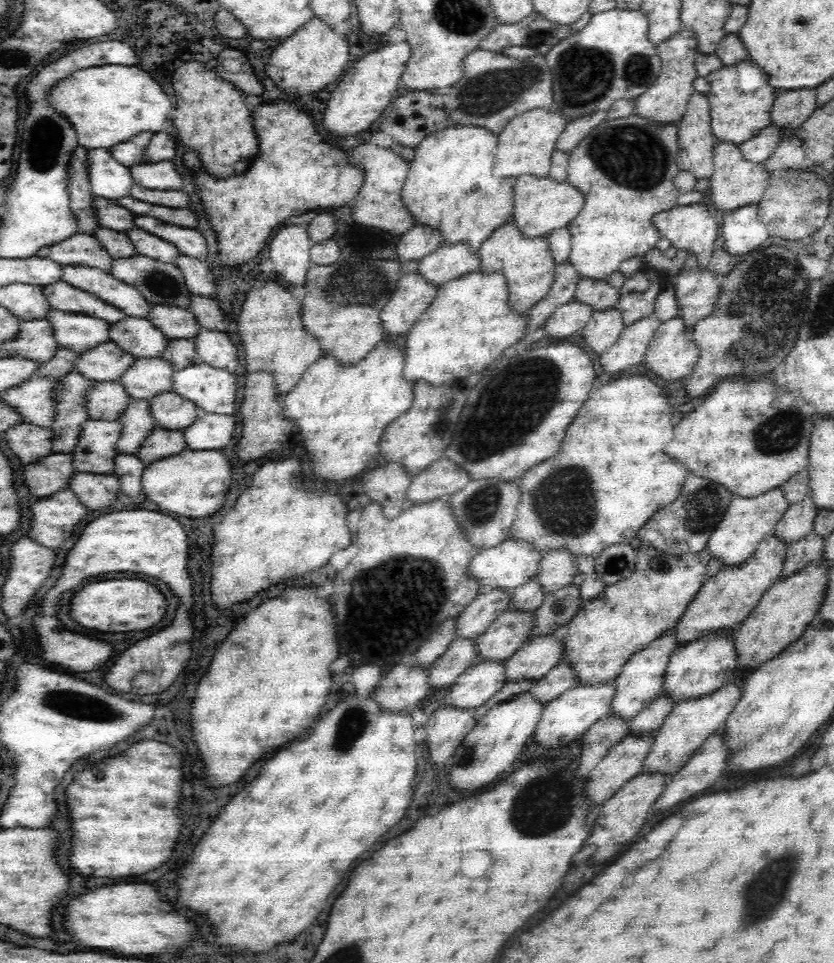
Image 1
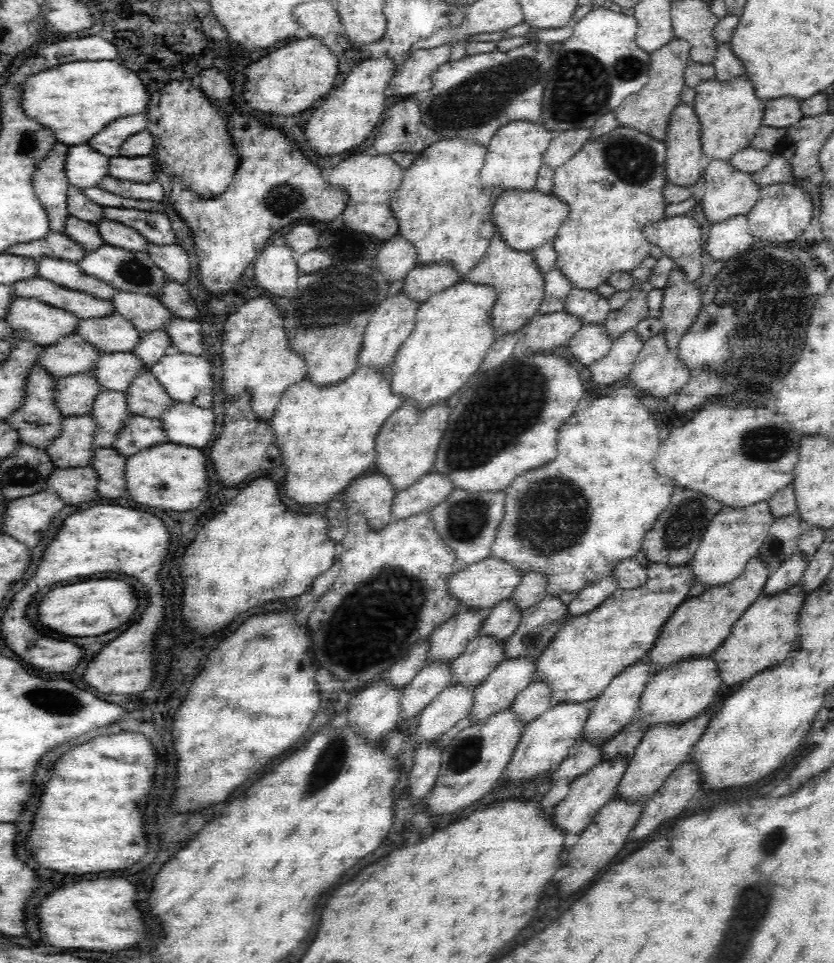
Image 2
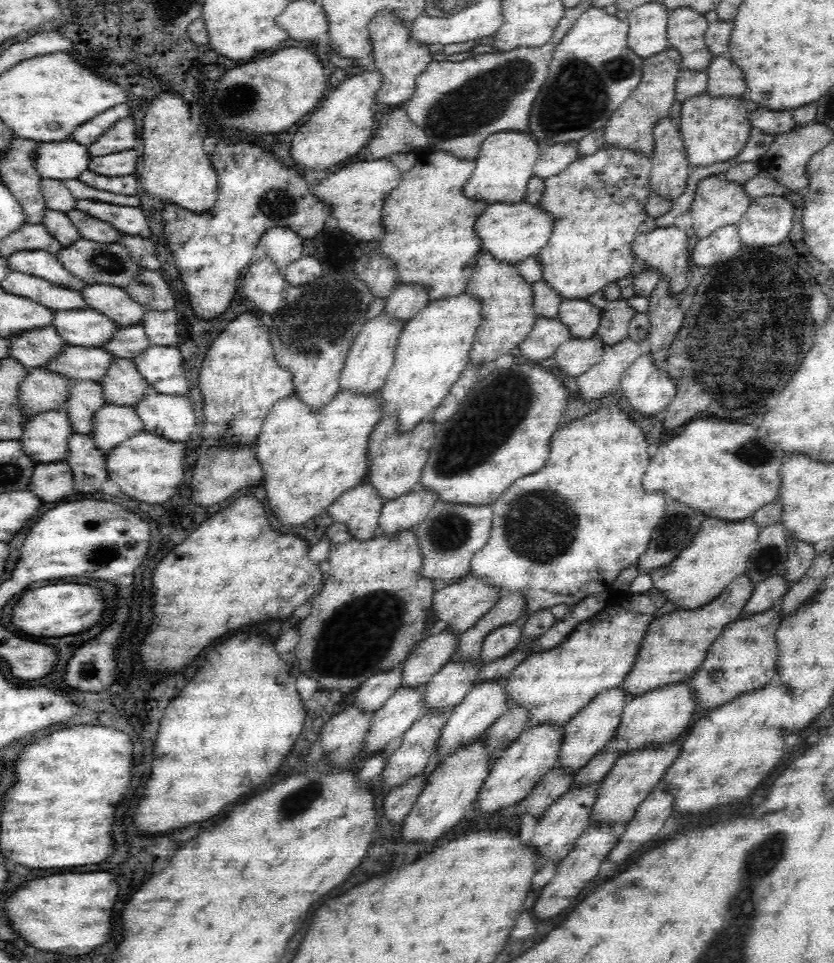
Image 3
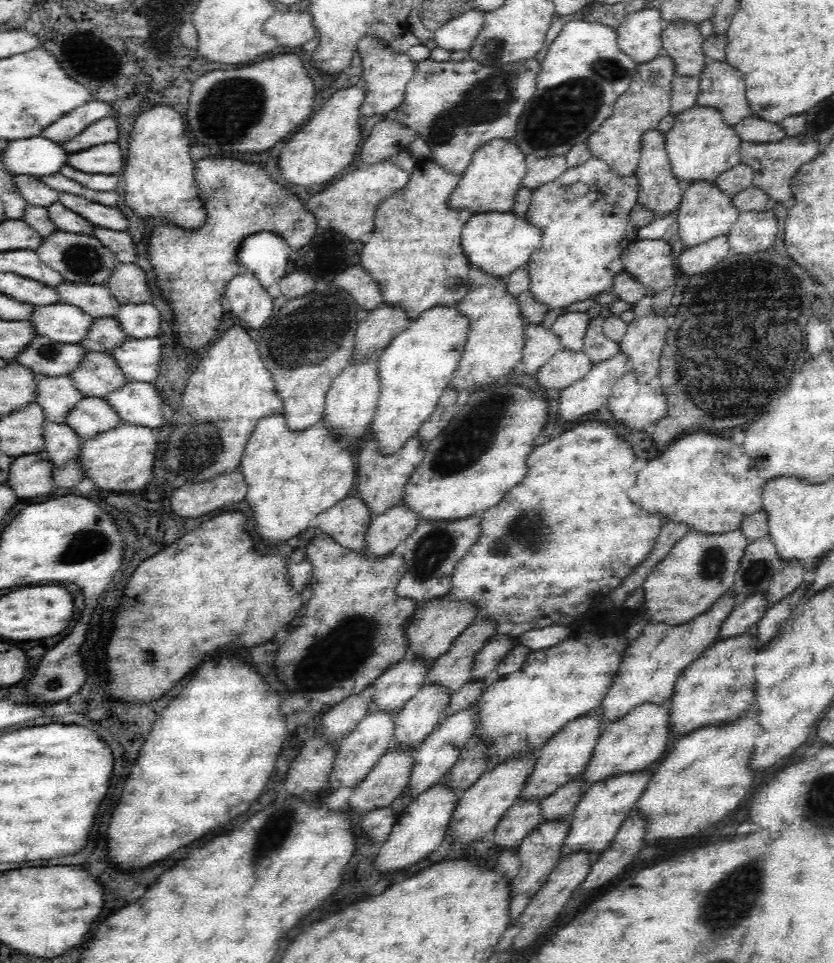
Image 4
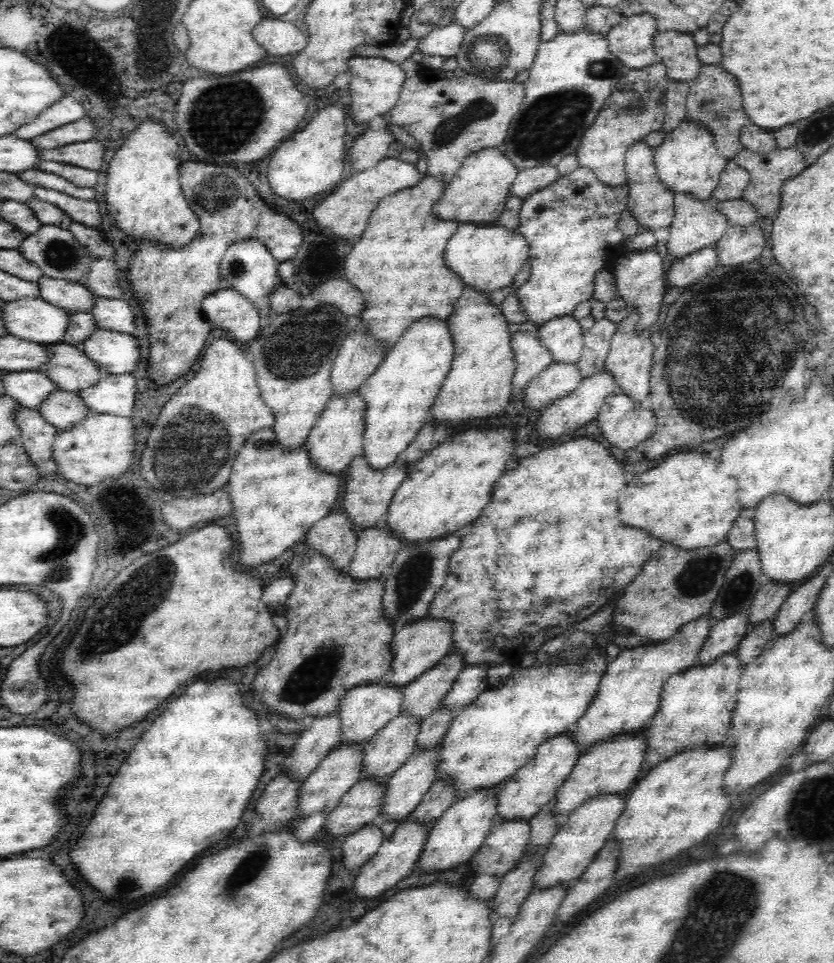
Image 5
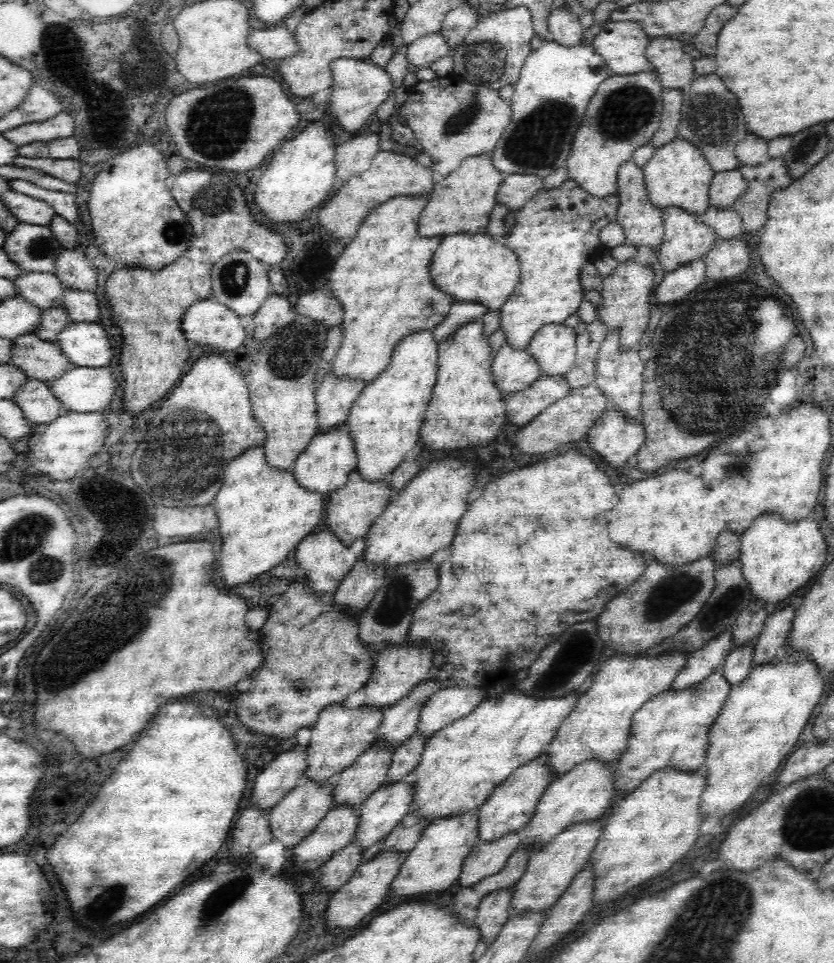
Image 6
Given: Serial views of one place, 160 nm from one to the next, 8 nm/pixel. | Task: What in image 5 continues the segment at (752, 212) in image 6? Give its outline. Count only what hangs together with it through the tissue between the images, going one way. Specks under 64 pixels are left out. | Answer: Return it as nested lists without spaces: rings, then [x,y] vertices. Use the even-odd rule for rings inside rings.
[[[742,145],[740,151],[732,156],[731,160],[749,172],[751,179],[742,197],[756,208],[760,218],[773,216],[778,212],[778,207],[781,204],[782,185],[788,179],[798,176],[808,166],[804,155],[796,150],[795,145],[789,148],[777,147],[768,152],[754,152]]]

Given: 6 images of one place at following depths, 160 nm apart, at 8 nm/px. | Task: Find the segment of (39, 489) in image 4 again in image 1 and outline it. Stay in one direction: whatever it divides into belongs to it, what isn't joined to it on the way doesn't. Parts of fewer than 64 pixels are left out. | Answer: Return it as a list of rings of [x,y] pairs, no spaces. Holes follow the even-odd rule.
[[[76,473],[70,479],[69,489],[73,490],[78,500],[92,512],[116,504],[118,493],[121,489],[121,482],[113,474]]]

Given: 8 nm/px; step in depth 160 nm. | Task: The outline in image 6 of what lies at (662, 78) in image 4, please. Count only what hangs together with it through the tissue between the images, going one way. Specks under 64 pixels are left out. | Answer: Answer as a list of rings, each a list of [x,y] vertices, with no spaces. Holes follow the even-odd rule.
[[[652,68],[634,75],[614,75],[602,81],[575,132],[570,156],[565,162],[567,178],[590,195],[600,198],[616,195],[619,167],[632,159],[636,149],[649,142],[658,130],[663,94],[659,76]]]

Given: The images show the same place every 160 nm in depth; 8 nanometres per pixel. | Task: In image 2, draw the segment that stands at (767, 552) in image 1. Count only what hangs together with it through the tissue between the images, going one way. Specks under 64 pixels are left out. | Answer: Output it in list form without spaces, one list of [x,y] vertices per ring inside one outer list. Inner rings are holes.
[[[757,553],[747,564],[742,575],[733,582],[717,585],[707,592],[686,599],[661,628],[654,646],[645,657],[653,666],[654,672],[669,668],[672,664],[682,662],[686,658],[711,656],[726,640],[731,633],[731,628],[740,620],[747,608],[750,608],[750,605],[762,595],[770,576],[768,567],[762,563],[760,554]]]

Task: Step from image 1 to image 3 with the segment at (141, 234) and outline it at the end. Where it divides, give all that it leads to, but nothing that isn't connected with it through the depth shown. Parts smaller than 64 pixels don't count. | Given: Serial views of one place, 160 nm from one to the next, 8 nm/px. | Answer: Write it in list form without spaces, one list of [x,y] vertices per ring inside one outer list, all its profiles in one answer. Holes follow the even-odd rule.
[[[81,210],[70,211],[67,215],[74,227],[78,229],[78,233],[86,240],[93,240],[102,244],[116,244],[121,243],[121,239],[126,236],[116,231],[112,225],[98,220]]]

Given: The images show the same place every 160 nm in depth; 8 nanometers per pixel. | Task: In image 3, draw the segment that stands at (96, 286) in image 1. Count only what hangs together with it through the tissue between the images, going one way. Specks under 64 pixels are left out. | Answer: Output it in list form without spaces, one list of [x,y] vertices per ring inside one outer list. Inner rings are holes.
[[[45,250],[15,252],[7,257],[6,263],[12,271],[23,272],[30,276],[37,276],[60,287],[81,292],[88,285],[75,278],[59,262],[56,256]]]

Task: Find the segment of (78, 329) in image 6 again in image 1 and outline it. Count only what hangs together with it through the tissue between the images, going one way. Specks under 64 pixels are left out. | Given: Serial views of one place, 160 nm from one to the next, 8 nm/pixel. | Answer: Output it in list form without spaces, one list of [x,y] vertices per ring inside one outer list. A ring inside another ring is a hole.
[[[202,362],[178,368],[174,373],[174,392],[191,400],[203,413],[237,416],[238,381],[226,369]]]

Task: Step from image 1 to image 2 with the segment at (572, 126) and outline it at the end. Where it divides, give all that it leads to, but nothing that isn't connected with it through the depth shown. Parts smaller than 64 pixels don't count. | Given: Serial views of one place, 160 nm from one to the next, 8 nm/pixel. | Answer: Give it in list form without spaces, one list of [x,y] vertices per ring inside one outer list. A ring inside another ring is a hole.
[[[574,128],[574,130],[554,134],[553,137],[544,154],[543,164],[549,164],[557,169],[582,149],[591,138],[591,128]]]

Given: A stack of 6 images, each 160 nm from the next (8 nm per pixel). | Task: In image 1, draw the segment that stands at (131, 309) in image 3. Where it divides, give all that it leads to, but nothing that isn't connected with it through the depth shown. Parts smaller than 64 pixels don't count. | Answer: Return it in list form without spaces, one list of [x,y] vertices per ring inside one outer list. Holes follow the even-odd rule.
[[[152,305],[146,319],[170,340],[192,341],[200,328],[194,314],[189,310],[178,308],[178,305]]]

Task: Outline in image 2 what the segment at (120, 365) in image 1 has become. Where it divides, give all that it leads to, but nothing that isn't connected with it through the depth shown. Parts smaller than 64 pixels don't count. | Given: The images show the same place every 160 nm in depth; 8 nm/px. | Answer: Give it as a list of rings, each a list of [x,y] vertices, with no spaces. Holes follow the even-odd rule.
[[[78,334],[62,337],[57,343],[44,347],[38,364],[56,380],[78,374],[90,375],[103,354]]]

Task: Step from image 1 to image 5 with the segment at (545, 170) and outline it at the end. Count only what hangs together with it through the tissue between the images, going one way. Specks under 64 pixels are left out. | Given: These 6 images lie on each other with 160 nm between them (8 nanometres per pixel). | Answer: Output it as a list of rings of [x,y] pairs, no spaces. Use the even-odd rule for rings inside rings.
[[[487,147],[463,160],[461,167],[449,181],[442,196],[431,208],[434,216],[442,221],[488,224],[502,216],[506,199],[511,195],[511,186],[518,176],[518,169],[497,147]]]

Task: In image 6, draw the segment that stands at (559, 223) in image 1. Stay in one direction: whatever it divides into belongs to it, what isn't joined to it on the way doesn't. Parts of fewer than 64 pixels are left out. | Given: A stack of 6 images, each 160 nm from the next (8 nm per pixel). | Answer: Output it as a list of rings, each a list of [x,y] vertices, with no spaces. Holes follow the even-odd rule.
[[[458,232],[442,239],[431,260],[429,275],[439,290],[447,292],[453,300],[477,302],[490,311],[502,308],[514,292],[519,281],[519,260],[517,254],[505,246],[503,239],[492,238],[490,234]]]

